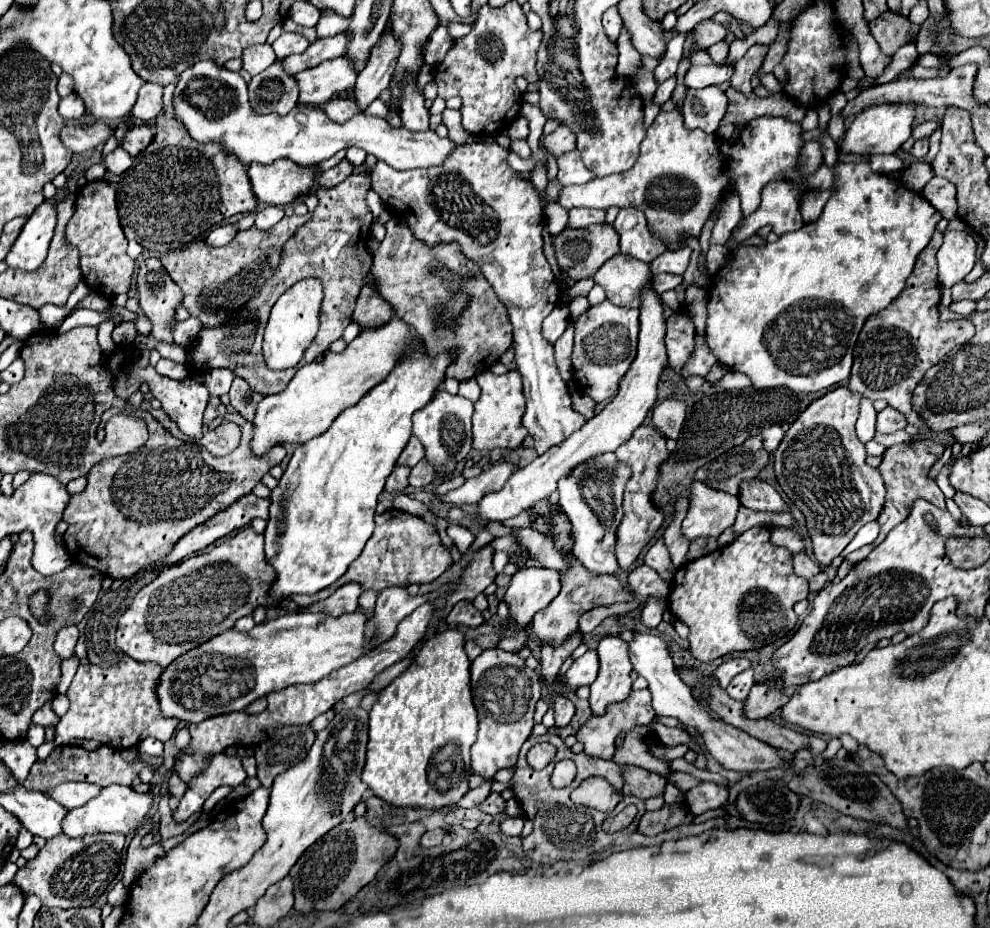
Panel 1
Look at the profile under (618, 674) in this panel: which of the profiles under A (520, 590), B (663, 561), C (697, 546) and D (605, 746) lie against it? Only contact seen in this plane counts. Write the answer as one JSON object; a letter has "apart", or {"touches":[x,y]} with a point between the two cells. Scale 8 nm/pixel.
{"A":"apart","B":"apart","C":"apart","D":{"touches":[612,705]}}

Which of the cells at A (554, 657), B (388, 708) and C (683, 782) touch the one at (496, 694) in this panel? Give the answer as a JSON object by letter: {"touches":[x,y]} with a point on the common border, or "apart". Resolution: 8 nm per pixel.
{"A":{"touches":[541,675]},"B":{"touches":[477,716]},"C":"apart"}

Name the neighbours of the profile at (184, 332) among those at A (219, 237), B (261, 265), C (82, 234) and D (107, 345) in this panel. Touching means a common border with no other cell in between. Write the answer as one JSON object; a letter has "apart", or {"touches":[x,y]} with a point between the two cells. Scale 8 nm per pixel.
{"A":"apart","B":{"touches":[198,318]},"C":"apart","D":"apart"}

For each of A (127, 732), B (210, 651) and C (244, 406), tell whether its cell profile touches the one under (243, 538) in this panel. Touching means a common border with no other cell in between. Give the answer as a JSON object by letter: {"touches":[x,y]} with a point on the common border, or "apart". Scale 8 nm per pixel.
{"A":{"touches":[144,662]},"B":{"touches":[197,645]},"C":"apart"}

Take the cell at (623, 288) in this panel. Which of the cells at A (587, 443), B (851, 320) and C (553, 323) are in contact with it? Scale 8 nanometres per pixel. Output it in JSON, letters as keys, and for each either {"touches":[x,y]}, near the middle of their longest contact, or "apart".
{"A":{"touches":[642,294]},"B":"apart","C":"apart"}

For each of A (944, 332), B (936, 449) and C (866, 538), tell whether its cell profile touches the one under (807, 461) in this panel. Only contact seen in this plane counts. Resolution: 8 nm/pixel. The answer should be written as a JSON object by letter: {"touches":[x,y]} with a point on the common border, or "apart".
{"A":{"touches":[854,391]},"B":{"touches":[885,491]},"C":{"touches":[855,534]}}

